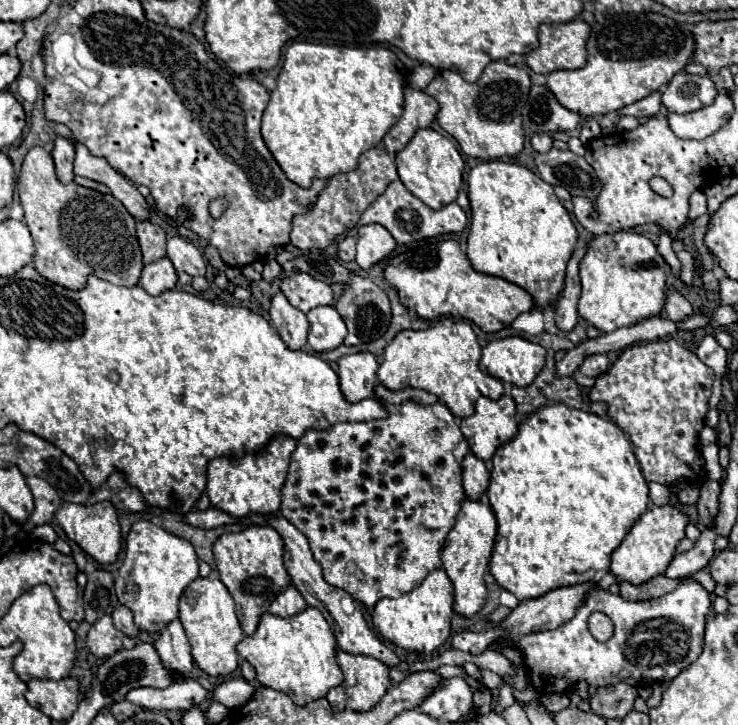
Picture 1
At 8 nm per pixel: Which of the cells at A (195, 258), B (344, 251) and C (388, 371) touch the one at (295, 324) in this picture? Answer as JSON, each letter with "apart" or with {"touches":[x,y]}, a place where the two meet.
{"A":"apart","B":"apart","C":"apart"}

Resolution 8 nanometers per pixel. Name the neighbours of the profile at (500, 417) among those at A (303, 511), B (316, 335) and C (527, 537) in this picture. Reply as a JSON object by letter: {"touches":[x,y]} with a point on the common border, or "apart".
{"A":{"touches":[463,436]},"B":"apart","C":{"touches":[505,443]}}

